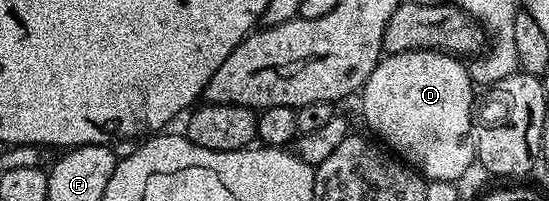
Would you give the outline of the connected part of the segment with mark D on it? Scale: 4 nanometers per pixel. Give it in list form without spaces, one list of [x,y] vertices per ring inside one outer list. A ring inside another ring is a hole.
[[[419,48],[413,52],[394,52],[377,62],[376,69],[364,83],[364,101],[360,108],[364,111],[365,122],[368,123],[367,131],[377,141],[387,145],[399,159],[415,168],[421,176],[428,180],[456,182],[459,181],[459,176],[467,174],[468,167],[476,160],[476,142],[469,135],[474,128],[472,91],[474,85],[470,68],[461,57],[434,48]]]

